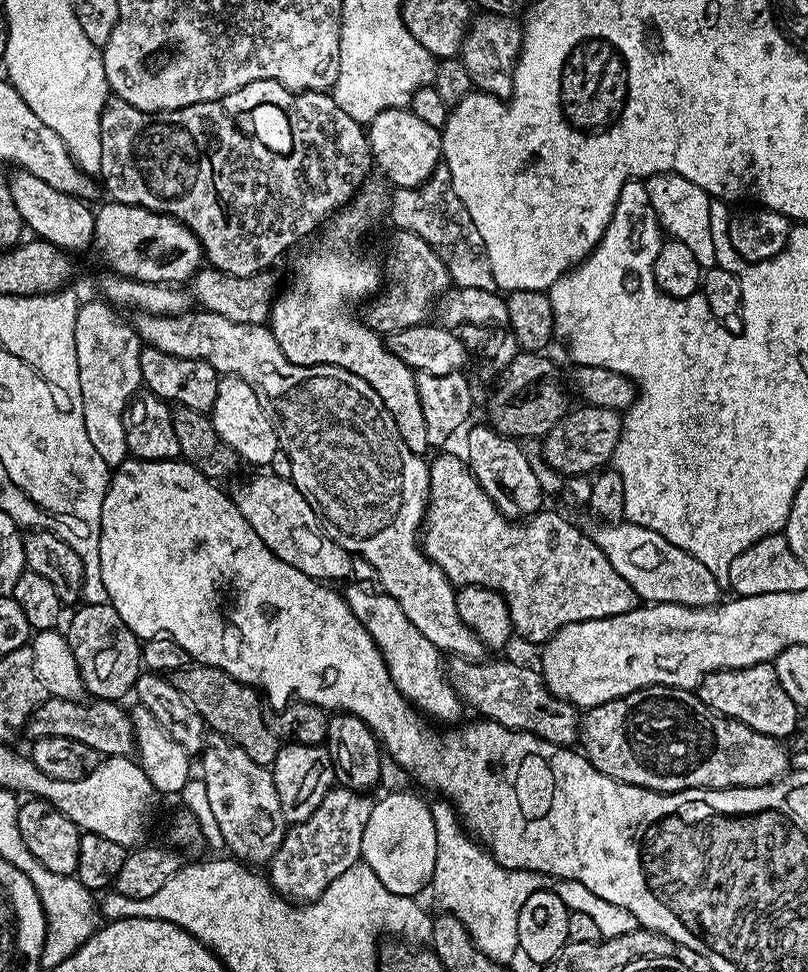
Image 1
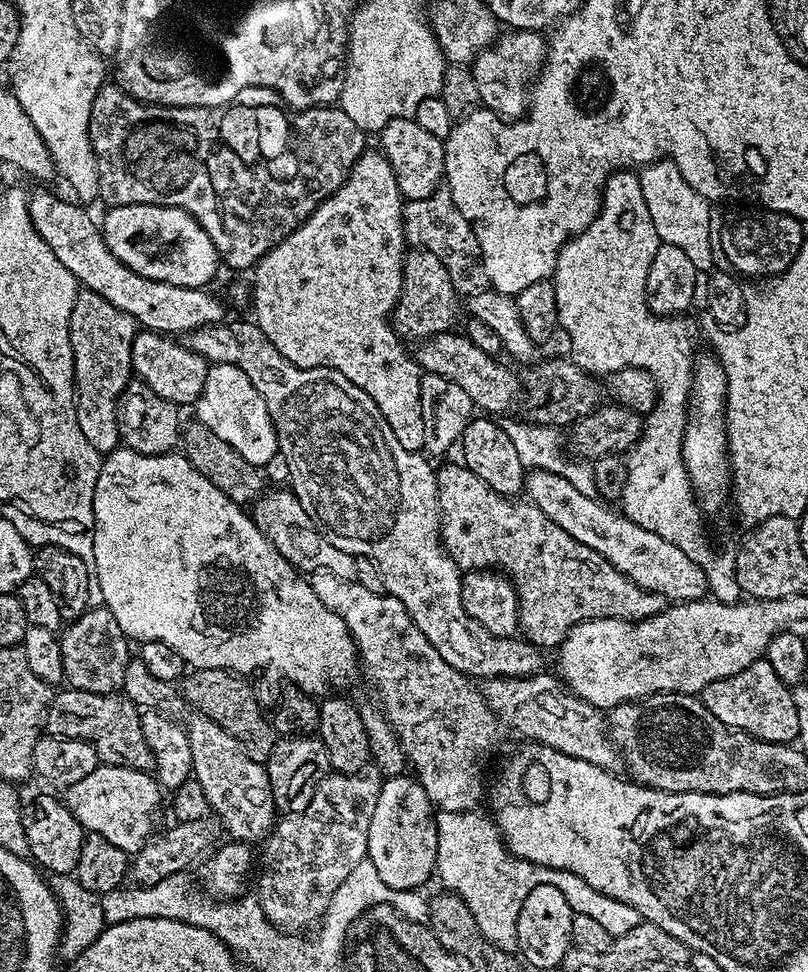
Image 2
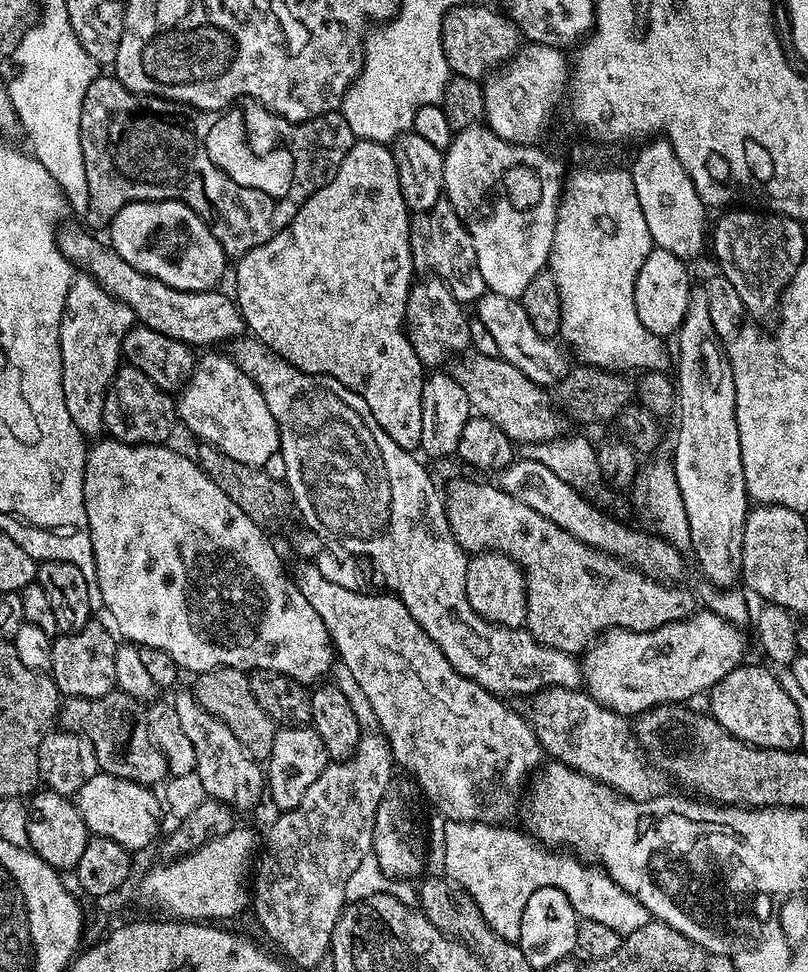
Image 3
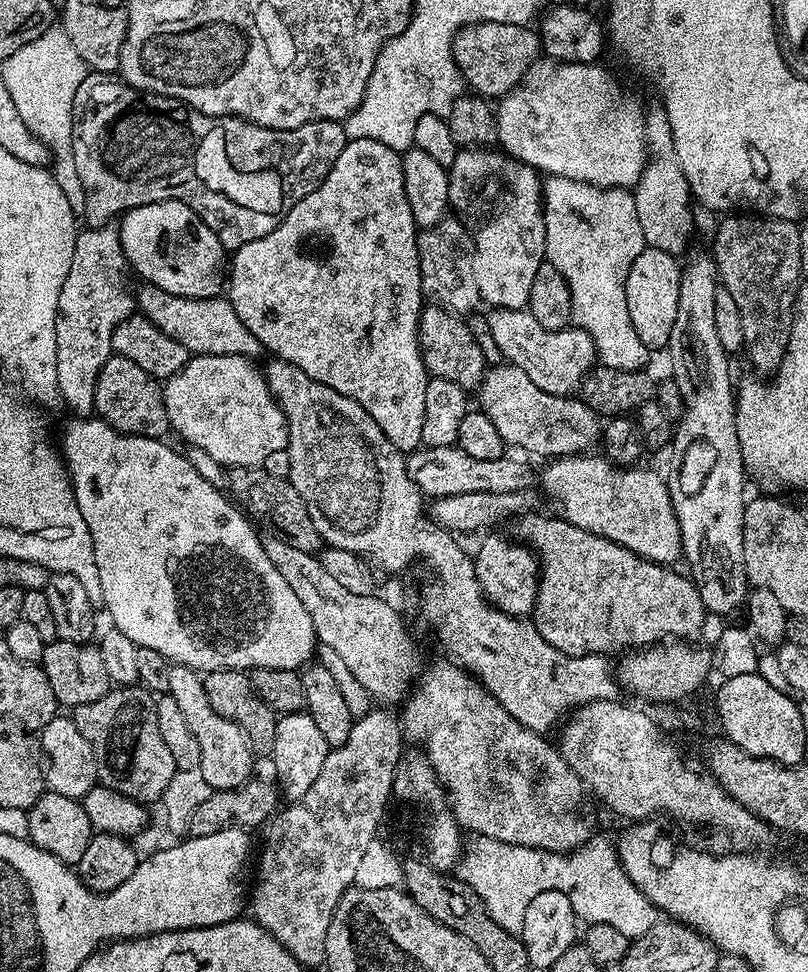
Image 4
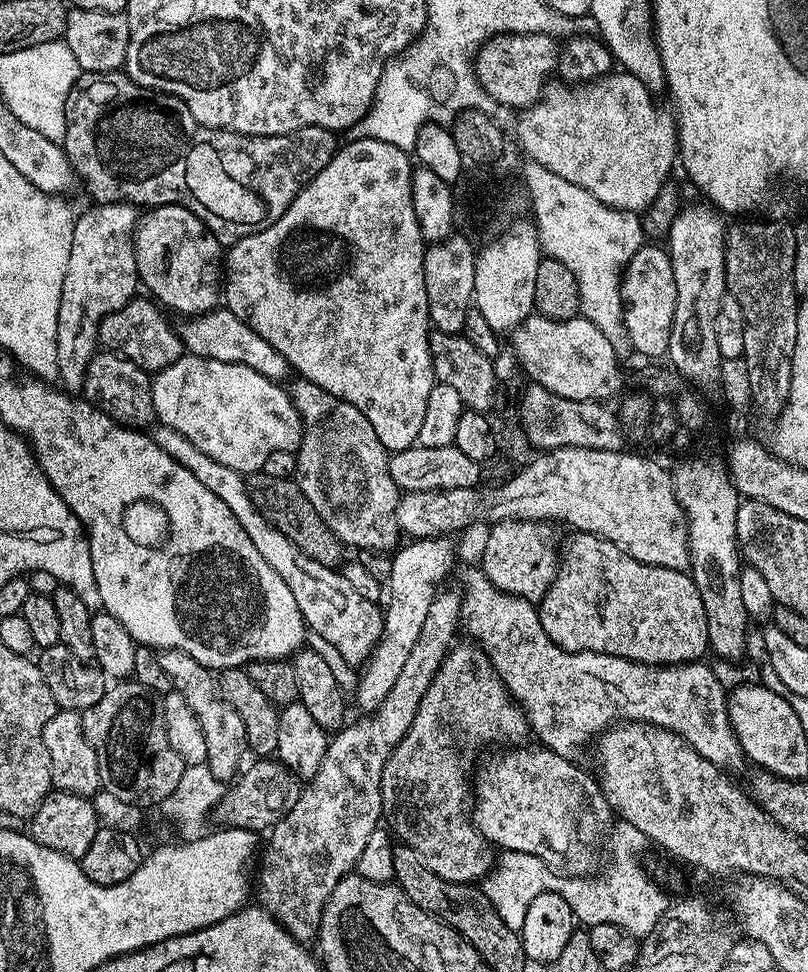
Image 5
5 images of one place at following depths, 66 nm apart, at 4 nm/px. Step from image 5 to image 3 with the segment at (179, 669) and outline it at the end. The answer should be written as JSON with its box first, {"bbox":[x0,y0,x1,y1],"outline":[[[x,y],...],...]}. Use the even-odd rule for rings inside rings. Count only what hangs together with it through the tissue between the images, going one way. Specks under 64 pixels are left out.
{"bbox":[170,690,266,809],"outline":[[[191,690],[177,691],[176,697],[171,697],[170,703],[178,710],[178,719],[183,732],[190,737],[194,745],[196,759],[196,774],[202,780],[205,794],[213,800],[221,800],[223,804],[232,805],[233,809],[252,808],[266,792],[266,772],[261,761],[255,760],[247,750],[230,734],[230,726],[218,722],[214,714],[202,710],[196,701],[196,695]]]}

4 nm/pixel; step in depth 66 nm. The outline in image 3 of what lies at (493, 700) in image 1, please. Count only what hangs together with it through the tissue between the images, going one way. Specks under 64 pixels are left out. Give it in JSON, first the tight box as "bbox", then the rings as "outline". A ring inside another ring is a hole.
{"bbox":[535,688,665,800],"outline":[[[545,688],[543,692],[535,693],[535,700],[536,737],[541,749],[547,755],[549,752],[555,763],[586,774],[631,800],[652,800],[665,791],[665,777],[653,767],[636,741],[629,717],[604,708],[584,690]]]}

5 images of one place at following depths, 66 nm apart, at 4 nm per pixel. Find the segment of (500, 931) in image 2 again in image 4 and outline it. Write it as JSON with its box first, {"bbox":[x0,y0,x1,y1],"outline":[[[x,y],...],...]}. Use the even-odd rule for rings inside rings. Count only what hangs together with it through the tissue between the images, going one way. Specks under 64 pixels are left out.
{"bbox":[454,834,658,938],"outline":[[[600,834],[593,835],[583,848],[567,854],[498,842],[485,836],[473,835],[471,839],[463,845],[454,875],[482,898],[482,906],[486,906],[490,918],[510,934],[523,937],[526,906],[543,892],[566,894],[585,925],[609,924],[630,938],[646,934],[658,919],[658,909],[630,882],[620,865],[617,845]]]}

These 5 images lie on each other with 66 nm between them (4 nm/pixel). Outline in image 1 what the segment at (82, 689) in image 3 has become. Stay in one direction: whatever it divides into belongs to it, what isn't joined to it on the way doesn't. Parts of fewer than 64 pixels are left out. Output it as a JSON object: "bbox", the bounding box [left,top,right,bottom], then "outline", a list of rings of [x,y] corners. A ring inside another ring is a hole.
{"bbox":[66,603,142,701],"outline":[[[109,603],[84,604],[77,607],[76,610],[77,612],[73,614],[68,628],[66,627],[66,635],[70,650],[74,650],[74,662],[78,662],[78,670],[82,674],[85,693],[98,700],[123,701],[123,696],[127,692],[129,695],[135,689],[136,679],[139,678],[142,671],[140,658],[142,641],[140,637],[134,635],[130,626],[126,626],[126,622],[122,622],[122,618],[118,618],[118,610],[114,610]]]}

